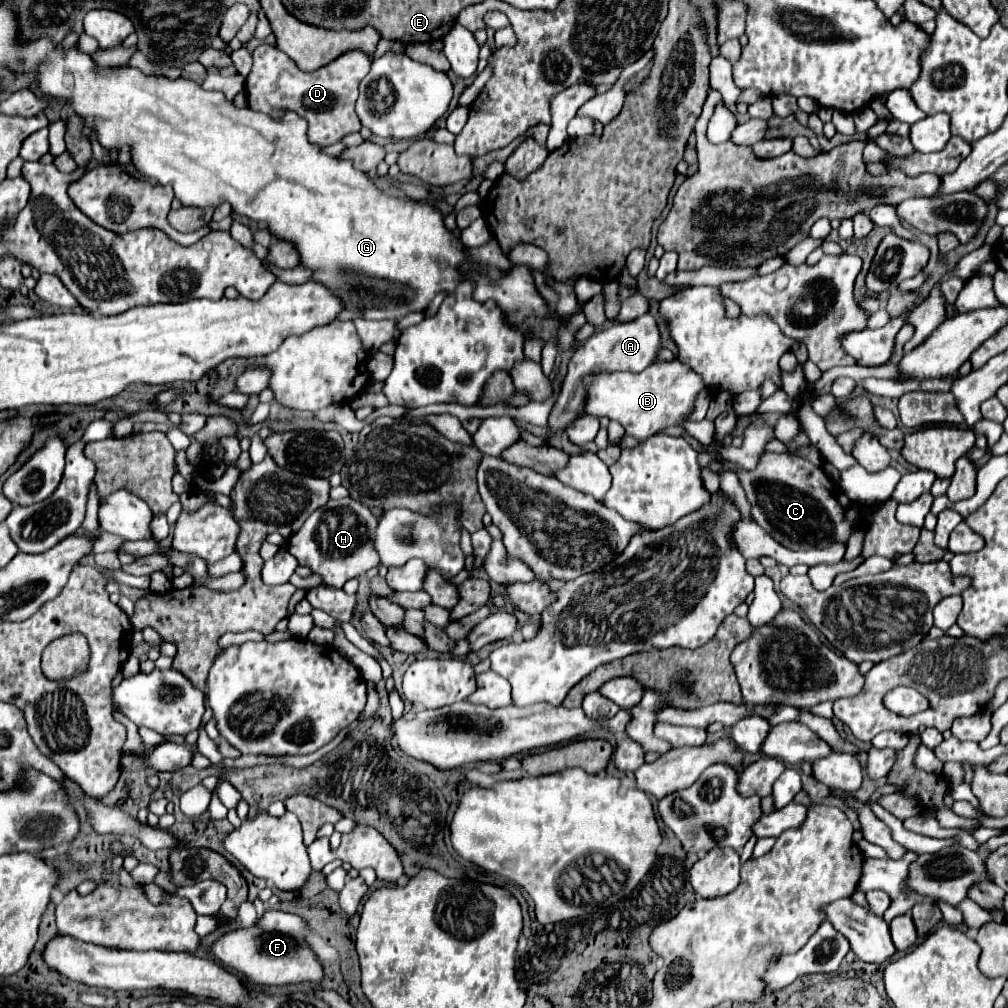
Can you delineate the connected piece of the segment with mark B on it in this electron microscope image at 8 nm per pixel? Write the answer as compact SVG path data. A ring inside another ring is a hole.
M656 361L654 365L646 367L640 373L602 373L602 375L590 377L590 379L586 379L586 387L588 387L586 413L620 421L626 429L626 435L632 435L634 439L644 443L648 437L656 435L658 431L688 421L690 413L694 411L696 397L706 385L704 385L702 377L682 361Z

